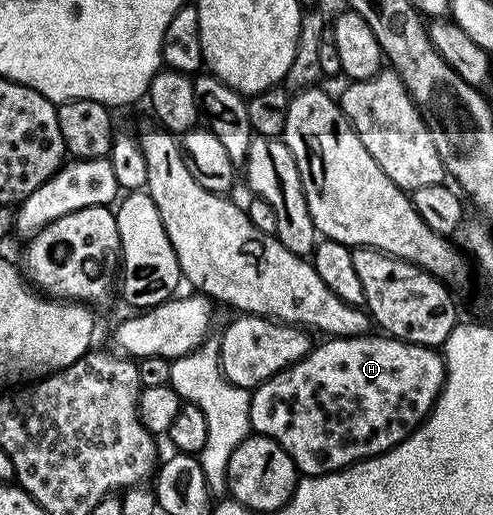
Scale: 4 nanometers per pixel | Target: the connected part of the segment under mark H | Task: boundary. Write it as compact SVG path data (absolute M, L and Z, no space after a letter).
M368 333L365 335L349 335L346 337L327 337L323 344L312 346L307 356L297 361L284 371L278 371L273 377L269 377L258 387L251 391L251 430L252 432L269 437L277 441L289 453L289 457L296 468L304 476L328 475L330 471L341 471L344 467L350 467L353 463L360 463L363 459L372 459L375 455L382 455L384 451L395 447L402 439L408 437L417 430L433 409L437 397L443 391L443 378L447 376L447 370L443 364L442 354L436 348L422 347L416 343L406 343L400 339L392 339L386 334Z

